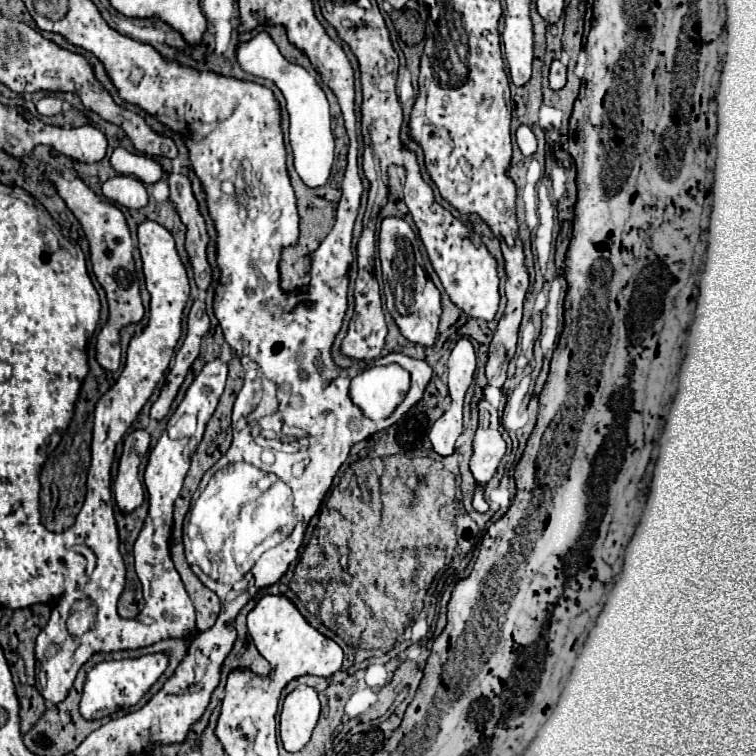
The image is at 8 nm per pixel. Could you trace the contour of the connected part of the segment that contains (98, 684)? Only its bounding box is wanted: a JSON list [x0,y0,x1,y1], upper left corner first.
[79,653,167,719]

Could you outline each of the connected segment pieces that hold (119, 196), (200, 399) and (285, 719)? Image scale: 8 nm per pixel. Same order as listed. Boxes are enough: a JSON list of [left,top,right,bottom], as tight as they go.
[[103,175,147,209],[169,359,227,431],[279,685,319,751]]

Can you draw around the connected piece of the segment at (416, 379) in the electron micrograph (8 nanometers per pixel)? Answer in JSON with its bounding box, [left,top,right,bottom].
[374,353,433,409]

